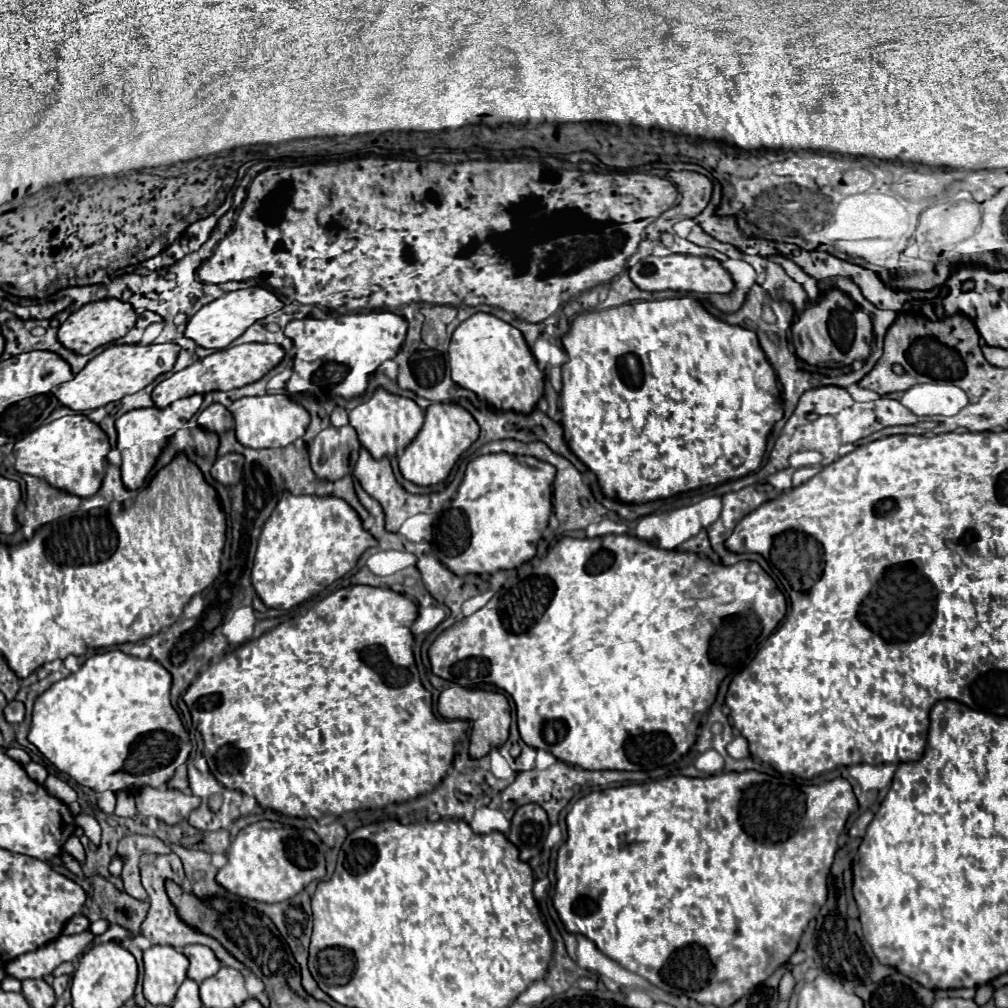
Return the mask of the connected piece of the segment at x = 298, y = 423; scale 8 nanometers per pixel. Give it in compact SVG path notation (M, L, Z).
M262 395L262 397L242 397L234 401L230 413L236 423L236 439L252 449L264 447L286 447L300 439L308 427L308 411L288 395Z

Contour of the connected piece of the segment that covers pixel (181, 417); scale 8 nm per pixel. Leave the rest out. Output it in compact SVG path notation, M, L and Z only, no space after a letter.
M190 395L184 399L174 401L172 405L158 409L158 407L148 407L148 409L132 409L124 413L116 421L116 431L118 431L118 449L122 453L122 481L128 489L138 489L146 481L150 469L154 467L160 451L164 449L166 441L170 435L174 435L202 405L202 395Z

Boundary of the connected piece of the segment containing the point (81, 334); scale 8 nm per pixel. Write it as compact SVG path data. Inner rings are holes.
M102 299L102 301L94 301L88 303L84 307L80 307L78 311L74 311L58 329L58 341L80 355L86 355L90 351L94 351L96 347L108 345L120 337L124 337L134 325L136 325L136 311L132 309L130 303L120 301L120 299Z

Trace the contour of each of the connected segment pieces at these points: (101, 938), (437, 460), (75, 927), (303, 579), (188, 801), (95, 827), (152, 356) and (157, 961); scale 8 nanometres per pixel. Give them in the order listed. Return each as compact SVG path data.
M108 925L108 929L102 935L94 935L94 941L96 943L106 943L106 941L112 941L112 939L114 941L122 941L126 937L130 937L128 931L124 931L122 927L116 927L116 925Z
M432 403L426 409L426 419L420 433L398 457L400 473L416 485L436 485L444 481L462 451L466 451L478 439L478 431L476 419L464 407L456 403Z
M78 913L78 915L74 915L74 917L70 917L68 921L66 921L66 925L64 925L64 935L76 935L76 933L82 933L82 931L86 931L88 929L88 925L90 925L90 921L86 919L86 915L82 915L82 913Z
M286 491L272 511L270 519L264 523L260 541L258 541L258 551L254 557L254 567L252 567L252 585L258 593L258 597L264 601L266 607L276 607L276 609L292 609L300 605L302 601L318 595L324 591L330 583L346 575L360 555L368 547L376 547L378 541L362 527L362 521L358 513L340 497L318 497L318 495L294 495Z
M144 787L136 795L138 813L146 817L156 817L168 825L176 825L188 819L190 811L200 805L200 797L186 795L178 789L154 789Z
M80 813L80 815L74 817L74 821L76 821L76 825L84 831L84 835L86 835L94 845L100 843L100 825L96 823L94 817L90 817L90 815L86 815L86 813Z
M164 343L164 345L110 345L102 353L98 353L94 359L88 361L88 365L72 379L52 389L52 393L58 397L58 401L78 413L92 411L98 407L108 405L110 401L120 401L124 395L138 393L146 385L150 385L158 375L172 371L180 347L176 343Z
M152 945L144 951L144 997L152 1005L172 1005L174 995L182 981L186 979L188 959L182 951L170 947L170 945Z

